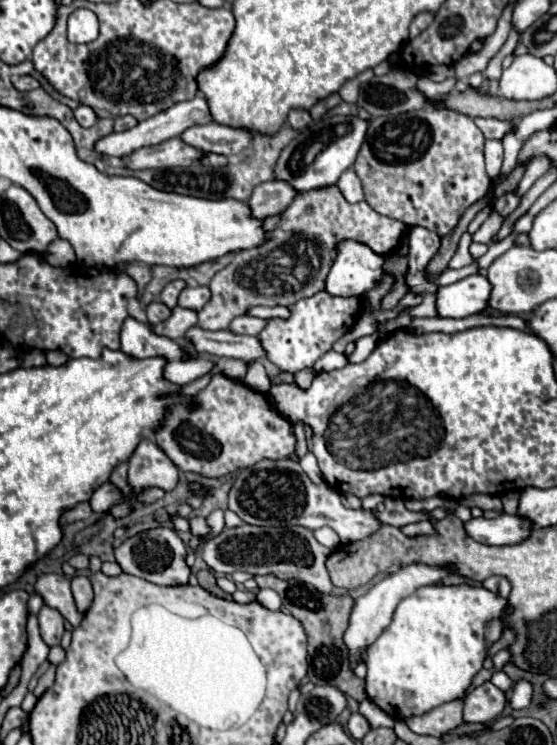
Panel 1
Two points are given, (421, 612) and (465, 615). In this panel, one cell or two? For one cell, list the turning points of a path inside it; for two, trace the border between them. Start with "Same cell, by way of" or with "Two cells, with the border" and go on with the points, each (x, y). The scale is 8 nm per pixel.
Same cell, by way of (443, 608)

